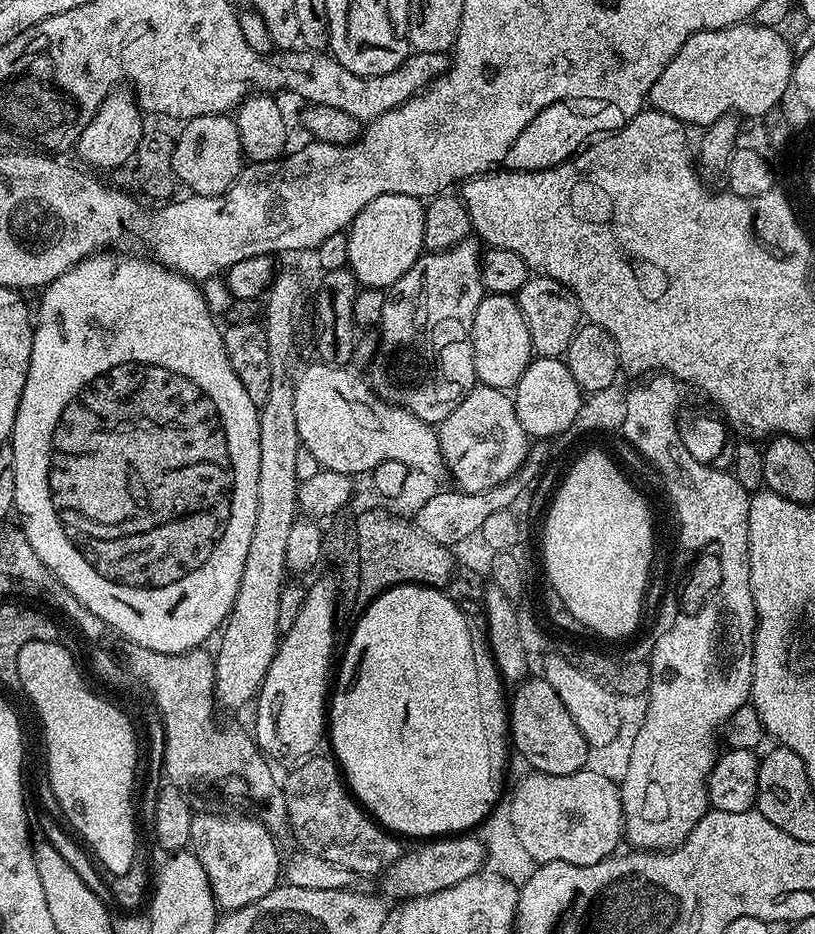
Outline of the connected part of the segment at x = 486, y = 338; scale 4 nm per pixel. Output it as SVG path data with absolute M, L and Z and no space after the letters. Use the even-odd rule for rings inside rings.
M485 295L478 306L472 323L472 349L474 350L474 370L477 381L491 388L511 389L534 358L530 330L522 310L511 296Z

